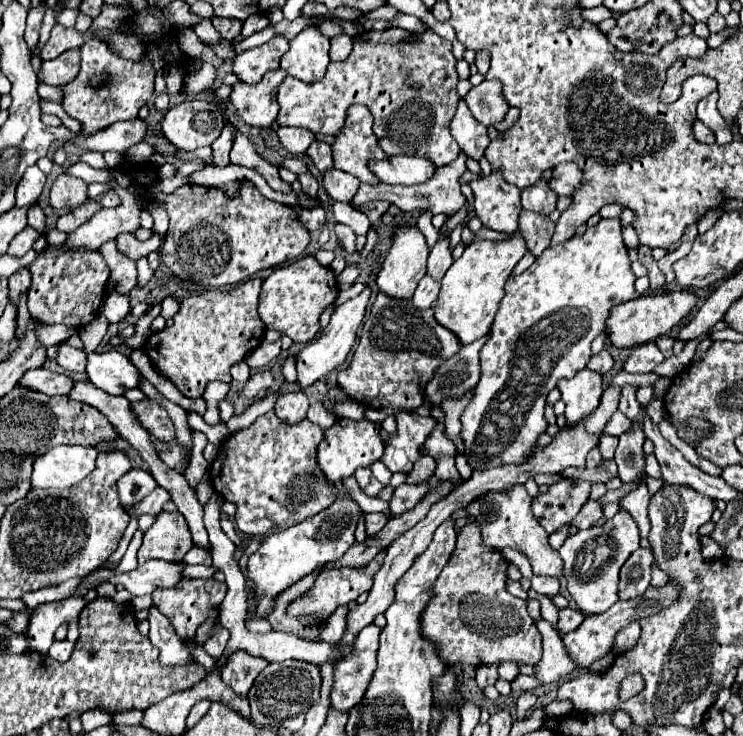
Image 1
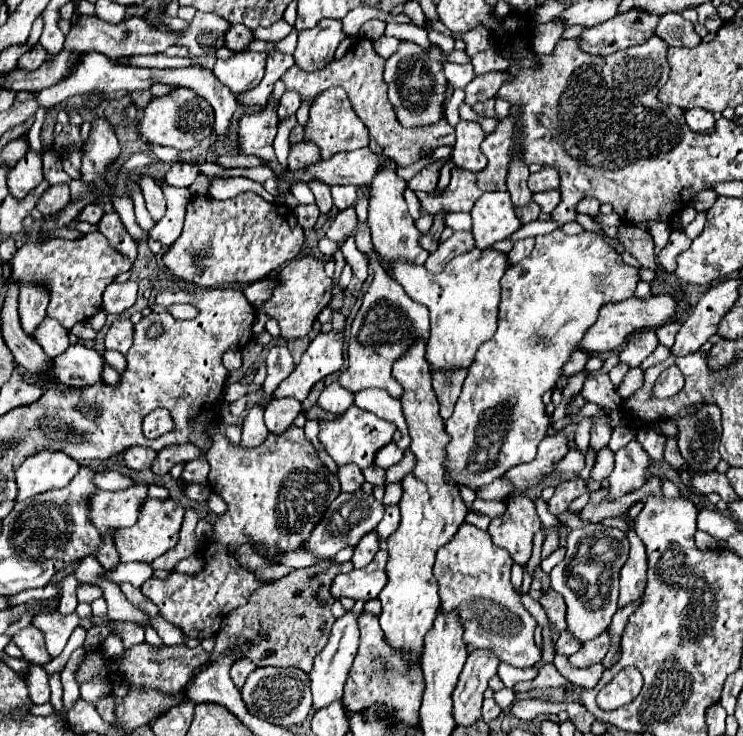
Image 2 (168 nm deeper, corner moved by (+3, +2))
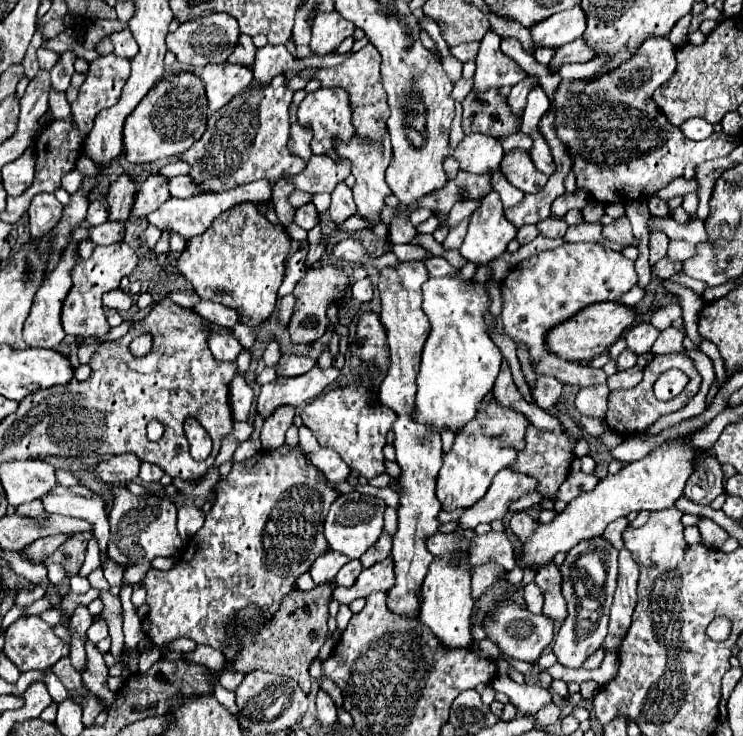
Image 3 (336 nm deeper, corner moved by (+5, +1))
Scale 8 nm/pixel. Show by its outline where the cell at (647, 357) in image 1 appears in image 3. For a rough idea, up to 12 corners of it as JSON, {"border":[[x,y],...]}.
{"border":[[650,322],[626,330],[628,348],[646,354],[660,336]]}

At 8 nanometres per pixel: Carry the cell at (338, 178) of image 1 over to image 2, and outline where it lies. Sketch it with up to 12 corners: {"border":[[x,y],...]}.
{"border":[[338,185],[332,199],[338,211],[356,203],[358,187]]}

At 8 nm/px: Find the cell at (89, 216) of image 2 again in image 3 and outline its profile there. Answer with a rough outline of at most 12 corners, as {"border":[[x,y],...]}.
{"border":[[90,202],[86,222],[98,226],[108,220],[108,210]]}

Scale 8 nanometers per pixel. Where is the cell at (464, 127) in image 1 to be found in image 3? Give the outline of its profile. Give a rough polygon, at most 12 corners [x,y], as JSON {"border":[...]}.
{"border":[[486,134],[460,140],[454,158],[472,174],[498,170],[504,150]]}

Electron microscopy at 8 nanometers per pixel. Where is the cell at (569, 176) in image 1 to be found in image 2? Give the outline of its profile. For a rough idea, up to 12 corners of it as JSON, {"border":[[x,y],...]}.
{"border":[[548,166],[530,173],[528,187],[534,193],[557,190],[558,171]]}

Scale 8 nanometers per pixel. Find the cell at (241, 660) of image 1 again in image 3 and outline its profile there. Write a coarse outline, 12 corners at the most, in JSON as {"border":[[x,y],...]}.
{"border":[[224,672],[220,684],[234,692],[244,680],[240,672]]}

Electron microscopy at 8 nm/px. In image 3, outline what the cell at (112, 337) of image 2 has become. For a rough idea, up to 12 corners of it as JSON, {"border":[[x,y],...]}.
{"border":[[126,242],[78,258],[62,304],[66,334],[106,336],[102,294],[138,262]]}

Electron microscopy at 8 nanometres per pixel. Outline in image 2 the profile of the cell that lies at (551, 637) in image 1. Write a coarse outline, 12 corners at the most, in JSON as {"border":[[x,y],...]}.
{"border":[[608,635],[584,643],[570,665],[590,667],[604,659],[610,647]]}

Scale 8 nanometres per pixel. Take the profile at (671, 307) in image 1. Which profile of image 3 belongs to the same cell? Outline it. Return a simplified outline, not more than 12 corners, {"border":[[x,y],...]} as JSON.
{"border":[[622,302],[586,306],[554,326],[546,344],[590,362],[640,322]]}

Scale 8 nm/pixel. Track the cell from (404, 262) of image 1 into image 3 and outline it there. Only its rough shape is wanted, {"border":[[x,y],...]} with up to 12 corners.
{"border":[[354,136],[336,146],[352,162],[358,216],[390,252],[380,212],[390,196],[384,178],[392,158],[390,138]]}

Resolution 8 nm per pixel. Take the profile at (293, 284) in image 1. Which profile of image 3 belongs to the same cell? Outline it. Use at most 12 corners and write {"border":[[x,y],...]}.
{"border":[[340,266],[306,270],[288,332],[310,344],[330,324],[326,308],[352,296]]}

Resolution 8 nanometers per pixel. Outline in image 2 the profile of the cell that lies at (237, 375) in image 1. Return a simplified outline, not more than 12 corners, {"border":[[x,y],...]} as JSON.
{"border":[[228,349],[222,363],[228,371],[242,365],[240,351]]}

